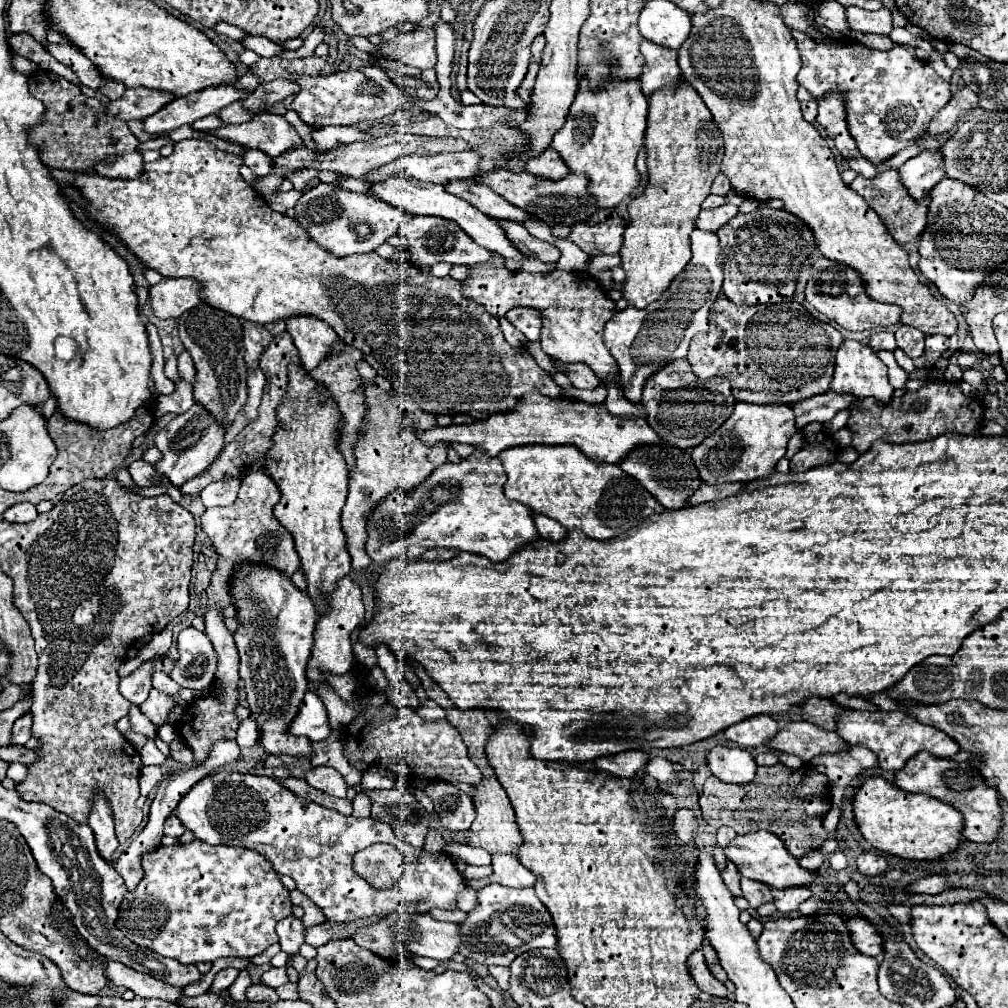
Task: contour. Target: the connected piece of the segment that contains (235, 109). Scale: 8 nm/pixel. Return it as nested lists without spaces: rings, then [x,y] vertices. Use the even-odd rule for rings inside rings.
[[[236,102],[236,104],[230,104],[230,106],[222,108],[222,112],[218,114],[218,118],[220,118],[224,124],[240,124],[240,122],[252,120],[254,114],[250,114],[248,110],[242,110],[240,102]]]

